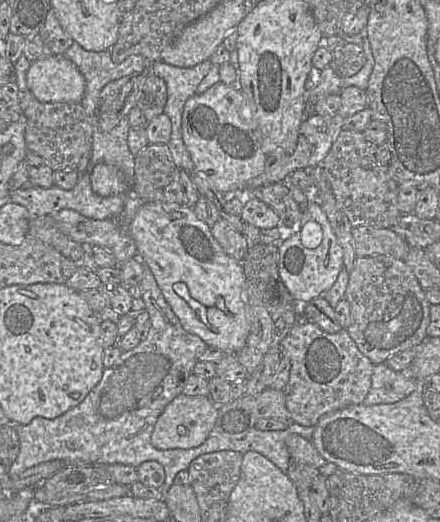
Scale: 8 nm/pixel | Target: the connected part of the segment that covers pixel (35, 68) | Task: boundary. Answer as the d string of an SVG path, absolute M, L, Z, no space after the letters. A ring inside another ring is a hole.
M51 55L31 62L27 87L41 102L80 103L85 92L85 79L65 55Z

